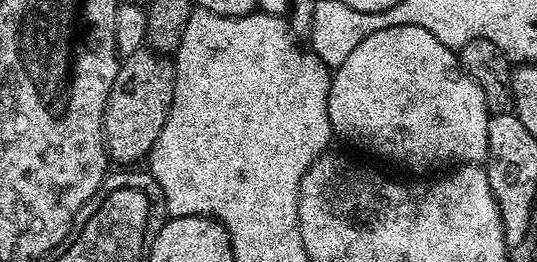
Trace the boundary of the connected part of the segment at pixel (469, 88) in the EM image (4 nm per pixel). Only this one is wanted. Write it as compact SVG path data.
M400 24L383 30L375 30L375 34L363 38L363 42L359 42L359 46L355 46L355 50L351 50L351 54L347 54L345 61L332 73L329 81L328 110L331 126L338 137L342 136L345 140L354 140L355 143L370 148L375 155L386 156L389 160L398 160L399 163L406 164L409 168L437 168L440 164L449 164L445 166L477 164L484 161L489 155L487 122L491 113L485 101L483 90L465 73L458 53L454 49L448 48L443 42L439 42L439 38L435 38L435 34L431 34L423 26Z

